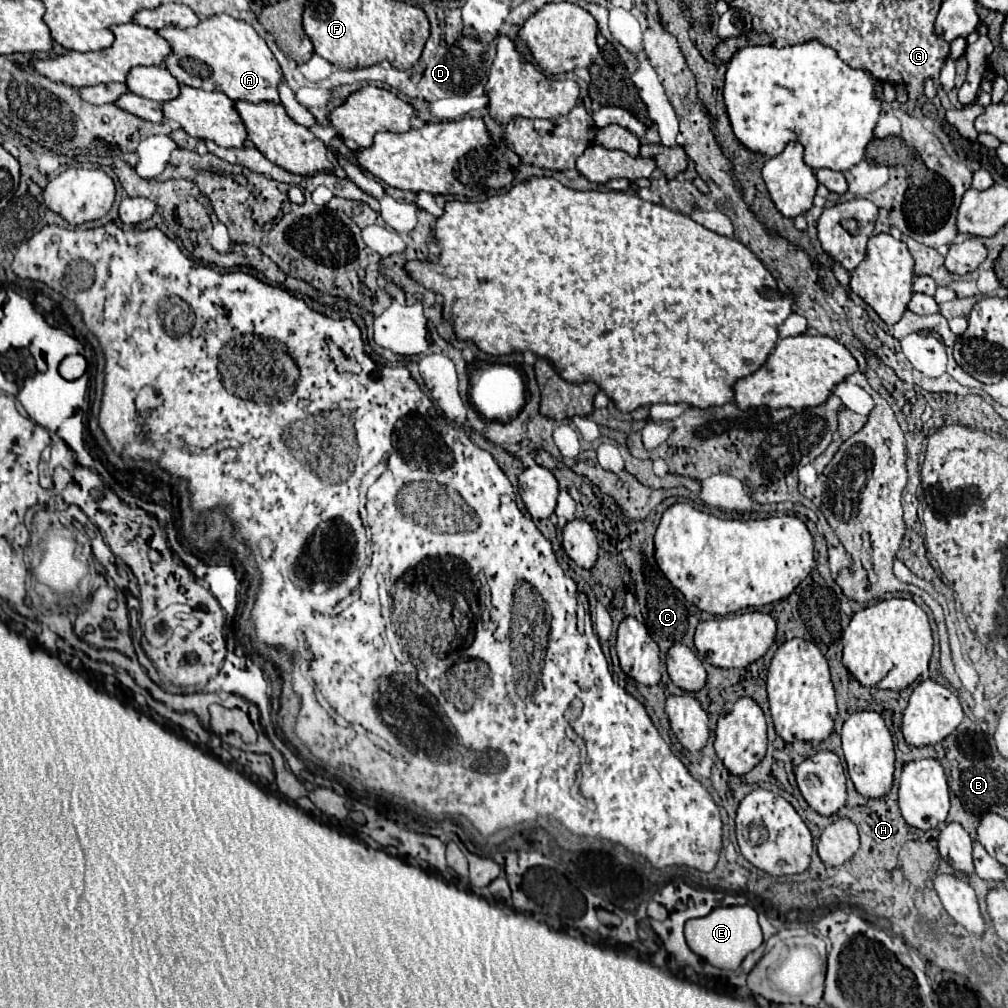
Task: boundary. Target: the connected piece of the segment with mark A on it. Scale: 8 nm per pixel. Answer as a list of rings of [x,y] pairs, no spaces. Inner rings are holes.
[[[213,15],[197,27],[159,29],[159,35],[173,47],[173,55],[165,65],[179,83],[205,91],[223,91],[235,101],[281,103],[277,85],[283,83],[283,71],[267,43],[249,23],[229,15]]]

